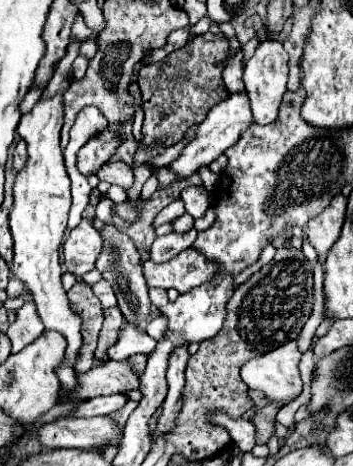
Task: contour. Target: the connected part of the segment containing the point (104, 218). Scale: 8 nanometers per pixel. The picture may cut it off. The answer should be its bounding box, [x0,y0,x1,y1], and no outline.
[95,198,151,326]

